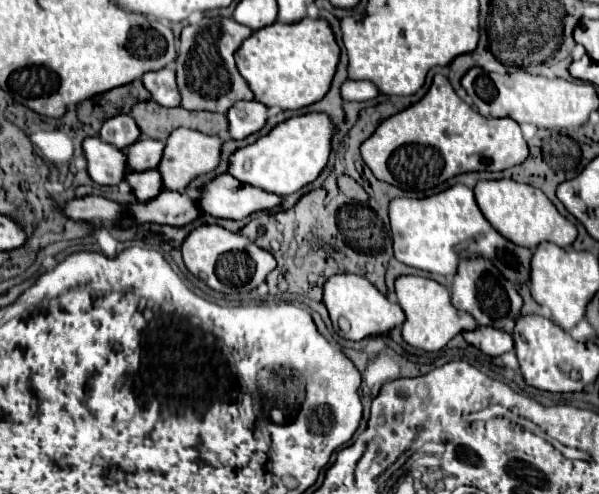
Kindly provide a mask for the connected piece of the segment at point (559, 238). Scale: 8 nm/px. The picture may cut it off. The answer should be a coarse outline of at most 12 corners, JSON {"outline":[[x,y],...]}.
{"outline":[[484,180],[486,220],[518,246],[568,248],[576,226],[542,190]]}

